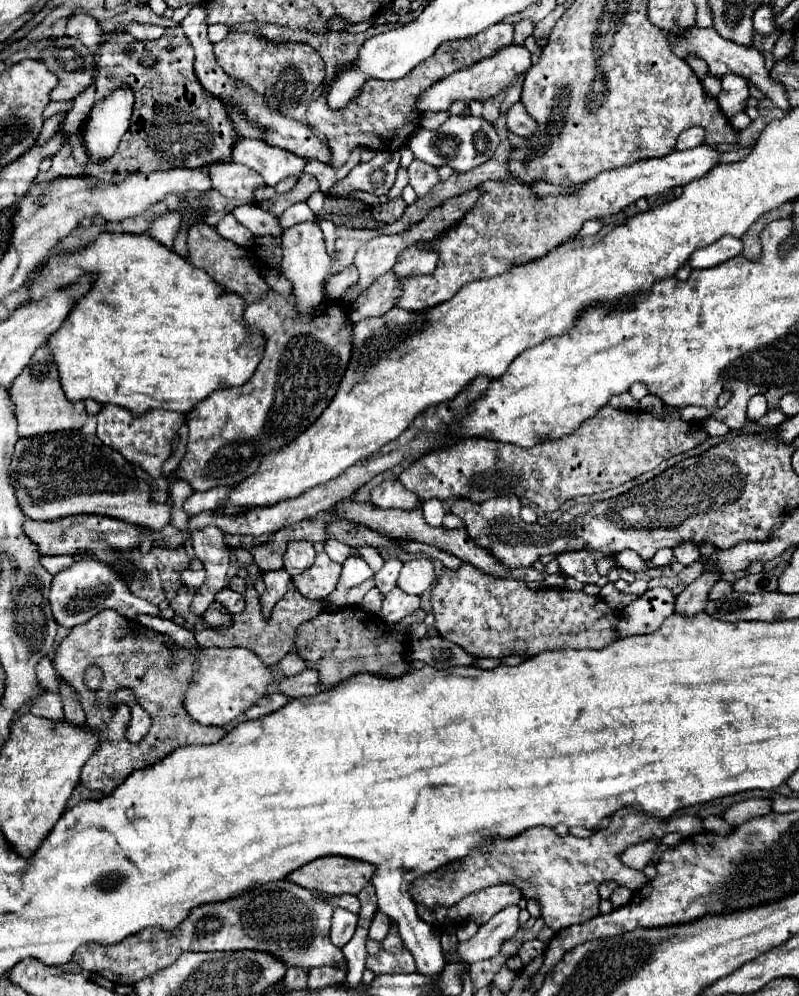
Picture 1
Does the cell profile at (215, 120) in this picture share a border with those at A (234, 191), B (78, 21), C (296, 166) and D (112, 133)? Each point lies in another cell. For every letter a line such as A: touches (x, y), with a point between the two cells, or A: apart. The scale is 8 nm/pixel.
A: touches (221, 161)
B: touches (98, 46)
C: touches (232, 148)
D: touches (133, 104)

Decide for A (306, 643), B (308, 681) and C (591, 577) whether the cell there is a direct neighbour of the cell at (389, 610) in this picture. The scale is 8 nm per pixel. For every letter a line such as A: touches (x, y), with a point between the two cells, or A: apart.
A: touches (397, 622)
B: apart
C: apart

